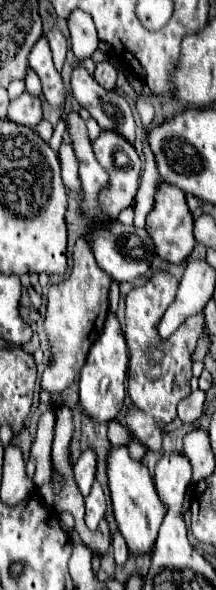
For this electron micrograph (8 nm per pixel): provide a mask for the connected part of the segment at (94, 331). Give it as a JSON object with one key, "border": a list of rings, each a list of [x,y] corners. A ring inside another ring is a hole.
{"border":[[[79,238],[73,250],[71,276],[59,284],[53,284],[47,294],[45,330],[47,330],[51,360],[41,376],[43,390],[63,392],[79,376],[79,370],[81,370],[81,364],[85,362],[89,346],[97,340],[105,324],[105,316],[109,312],[109,300],[107,300],[109,286],[111,286],[111,278],[105,272],[101,272],[101,268],[97,266],[93,258],[91,248],[85,244],[85,240]]]}

